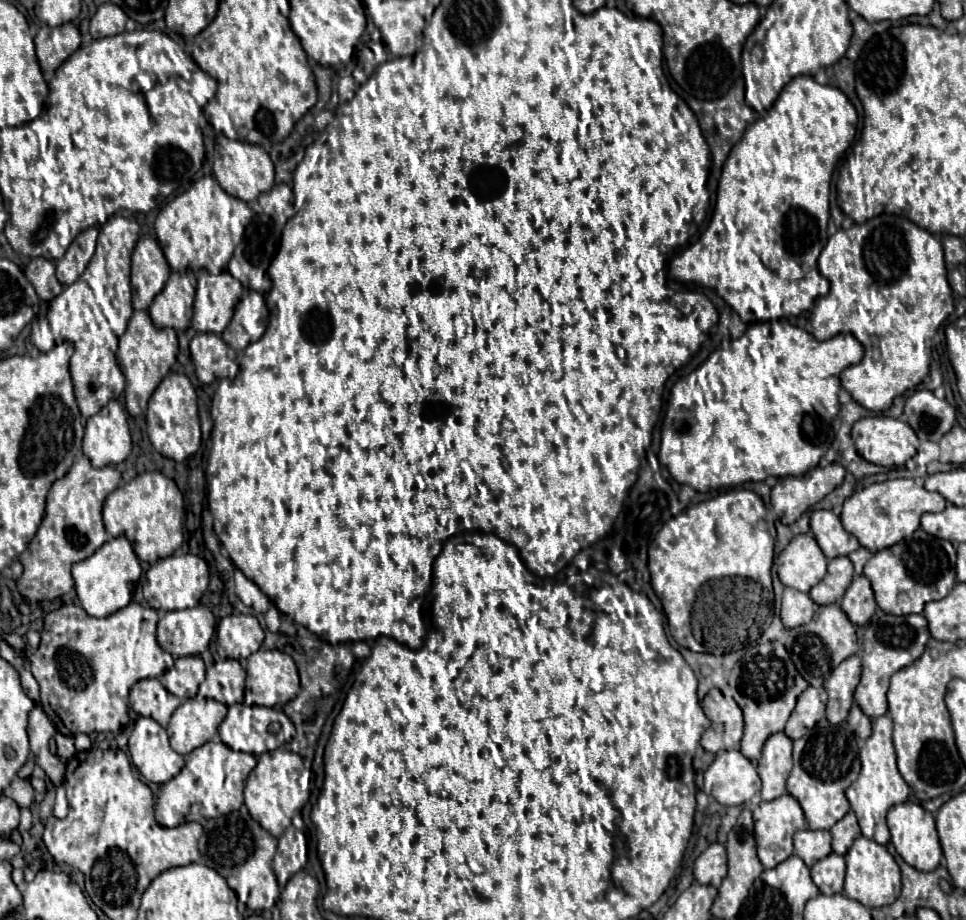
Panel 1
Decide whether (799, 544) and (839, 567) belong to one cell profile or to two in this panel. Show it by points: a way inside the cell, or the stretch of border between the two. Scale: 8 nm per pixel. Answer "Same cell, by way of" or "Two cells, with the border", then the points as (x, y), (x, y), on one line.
Two cells, with the border (809, 593), (810, 590), (816, 584), (818, 584), (818, 582), (820, 582), (820, 580), (822, 580), (822, 578), (827, 574), (827, 559)

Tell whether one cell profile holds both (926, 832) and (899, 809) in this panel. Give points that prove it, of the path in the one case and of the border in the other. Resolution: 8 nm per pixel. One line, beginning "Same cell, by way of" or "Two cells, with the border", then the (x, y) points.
Same cell, by way of (910, 827)

